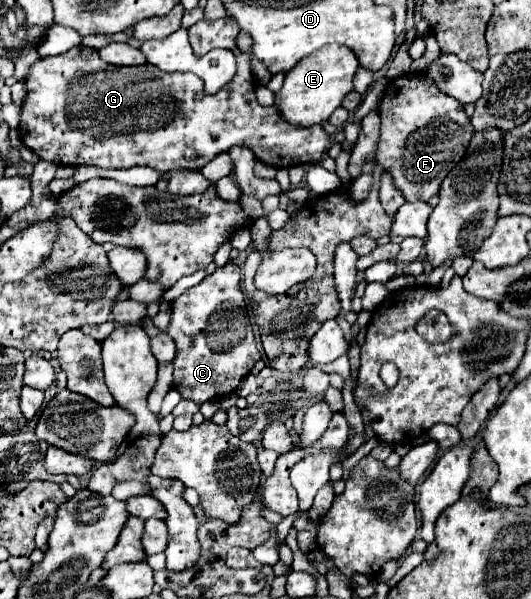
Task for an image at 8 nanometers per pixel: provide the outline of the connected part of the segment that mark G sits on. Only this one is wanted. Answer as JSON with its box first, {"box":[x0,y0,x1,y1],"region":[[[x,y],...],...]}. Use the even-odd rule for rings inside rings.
{"box":[19,18,331,174],"region":[[[233,18],[201,20],[188,30],[193,52],[205,54],[213,48],[229,48],[237,56],[237,74],[225,84],[217,94],[207,94],[203,80],[187,72],[165,72],[153,64],[141,66],[113,66],[99,58],[99,52],[87,46],[75,46],[65,54],[49,56],[37,60],[29,70],[29,80],[25,80],[27,98],[21,106],[19,134],[27,148],[31,148],[41,160],[49,160],[57,166],[79,166],[91,164],[101,168],[131,168],[131,166],[151,166],[161,174],[173,168],[199,170],[209,160],[225,154],[233,146],[241,144],[253,150],[255,158],[273,164],[275,168],[291,168],[297,164],[315,164],[331,146],[331,136],[319,126],[301,128],[287,122],[277,106],[261,106],[255,98],[255,82],[251,74],[251,54],[237,48],[235,38],[239,34],[237,22]],[[187,148],[197,152],[195,160],[187,160],[183,154]]]}

